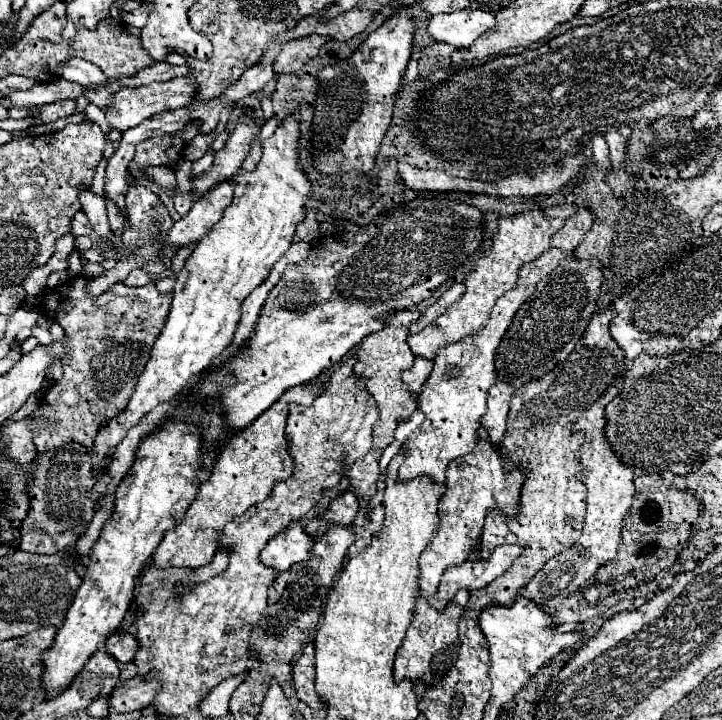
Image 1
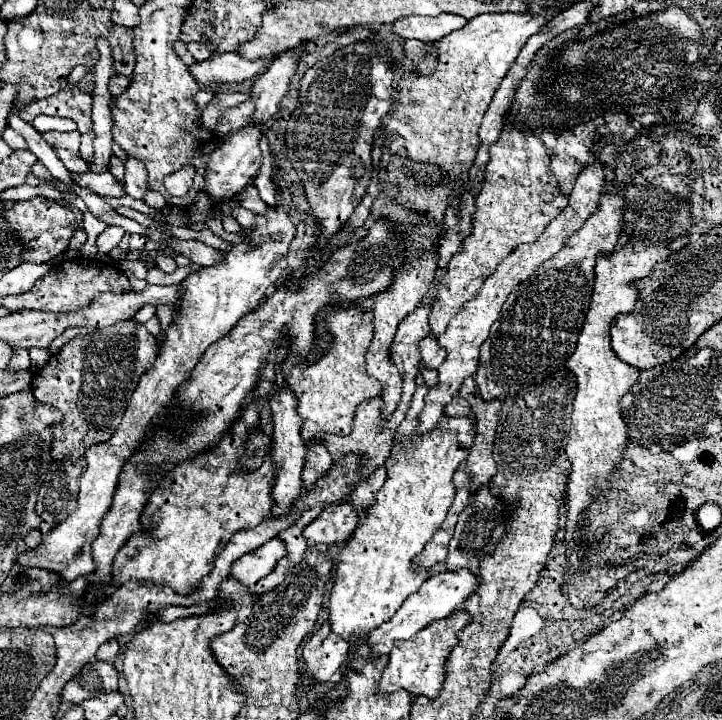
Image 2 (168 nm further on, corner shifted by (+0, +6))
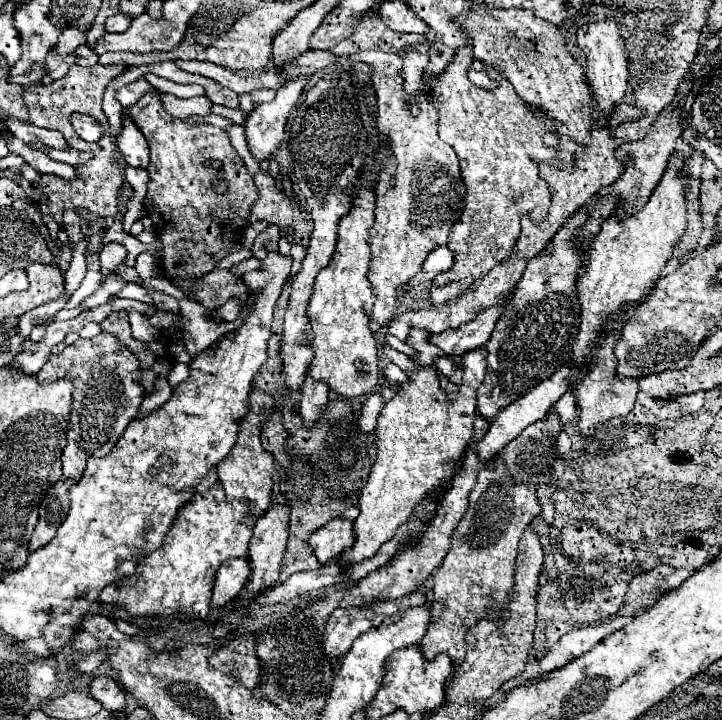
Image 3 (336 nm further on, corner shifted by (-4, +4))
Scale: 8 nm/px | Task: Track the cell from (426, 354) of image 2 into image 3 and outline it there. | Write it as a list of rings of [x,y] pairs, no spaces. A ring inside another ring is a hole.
[[[504,306],[488,308],[486,312],[480,312],[476,320],[460,326],[458,330],[448,330],[444,334],[430,336],[430,344],[436,344],[448,356],[460,356],[468,350],[484,346],[488,342],[502,310],[504,310]]]

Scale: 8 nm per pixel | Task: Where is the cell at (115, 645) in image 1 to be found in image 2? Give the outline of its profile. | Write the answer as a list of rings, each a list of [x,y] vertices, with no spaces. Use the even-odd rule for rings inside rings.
[[[118,640],[106,642],[104,646],[98,648],[98,652],[96,652],[96,660],[102,660],[102,662],[110,662],[110,664],[114,664],[116,658],[118,658],[118,652],[120,652],[120,644],[118,644]]]

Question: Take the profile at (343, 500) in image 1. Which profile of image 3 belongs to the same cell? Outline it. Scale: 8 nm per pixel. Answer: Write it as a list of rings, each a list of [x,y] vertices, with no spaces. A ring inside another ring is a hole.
[[[334,518],[320,526],[312,536],[310,536],[310,546],[314,548],[320,564],[326,564],[332,558],[338,558],[348,546],[354,544],[352,536],[352,520],[346,518]]]

